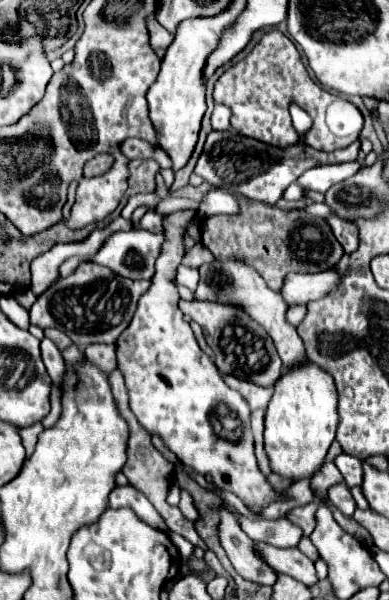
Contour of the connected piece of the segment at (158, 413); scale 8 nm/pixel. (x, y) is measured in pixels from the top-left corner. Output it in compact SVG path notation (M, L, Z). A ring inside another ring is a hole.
M180 210L164 216L164 244L156 260L156 272L150 280L152 286L140 298L130 326L116 340L118 370L126 382L130 408L146 432L160 436L168 450L194 472L202 476L210 474L214 484L222 490L234 492L250 504L266 506L268 502L278 500L280 494L270 488L256 466L250 408L236 390L226 386L212 358L200 350L190 324L184 322L178 308L180 296L174 284L176 268L186 254L184 236L188 222L194 216L196 210ZM228 428L240 430L238 440L226 436Z

